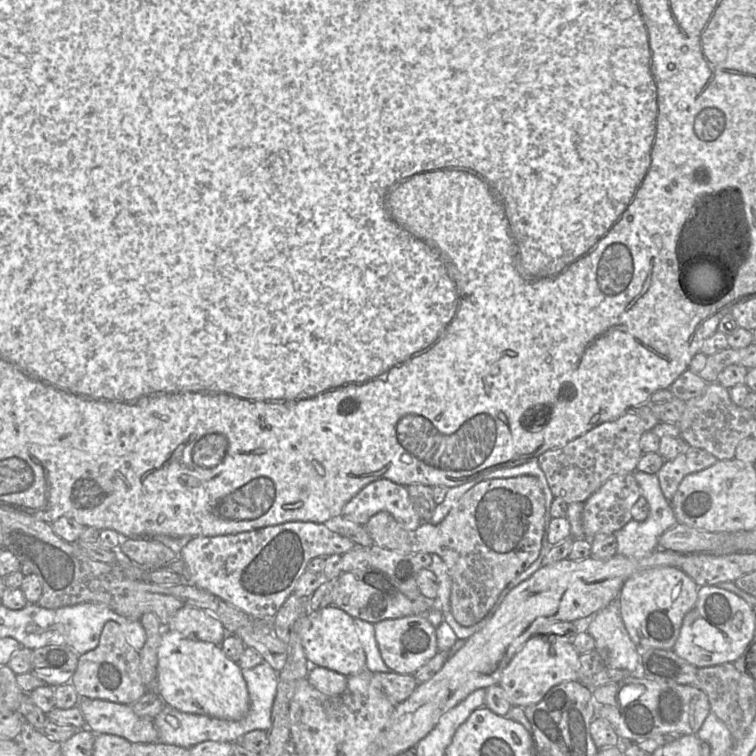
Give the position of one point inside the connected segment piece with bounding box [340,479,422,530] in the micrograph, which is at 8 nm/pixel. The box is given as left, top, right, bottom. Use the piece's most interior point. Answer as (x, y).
(381, 495)

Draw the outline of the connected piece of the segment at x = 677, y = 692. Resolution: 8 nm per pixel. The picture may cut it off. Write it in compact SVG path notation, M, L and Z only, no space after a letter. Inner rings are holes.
M627 677L617 683L616 705L597 706L597 717L609 722L623 743L636 743L662 734L679 733L696 735L706 717L711 713L707 695L689 685L658 683L646 678ZM641 685L643 694L627 706L622 707L619 693L625 686Z

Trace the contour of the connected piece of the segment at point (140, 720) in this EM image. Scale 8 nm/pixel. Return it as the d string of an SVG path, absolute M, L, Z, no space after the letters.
M79 698L78 707L86 727L96 734L112 734L132 744L158 741L153 718L136 715L130 705L101 699Z

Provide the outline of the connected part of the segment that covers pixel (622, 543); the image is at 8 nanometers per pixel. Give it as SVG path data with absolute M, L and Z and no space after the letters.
M634 471L634 477L641 489L641 495L649 504L649 515L643 522L630 520L623 528L615 532L617 540L617 554L626 557L644 557L659 549L658 539L669 528L678 523L671 503L665 498L656 474Z

